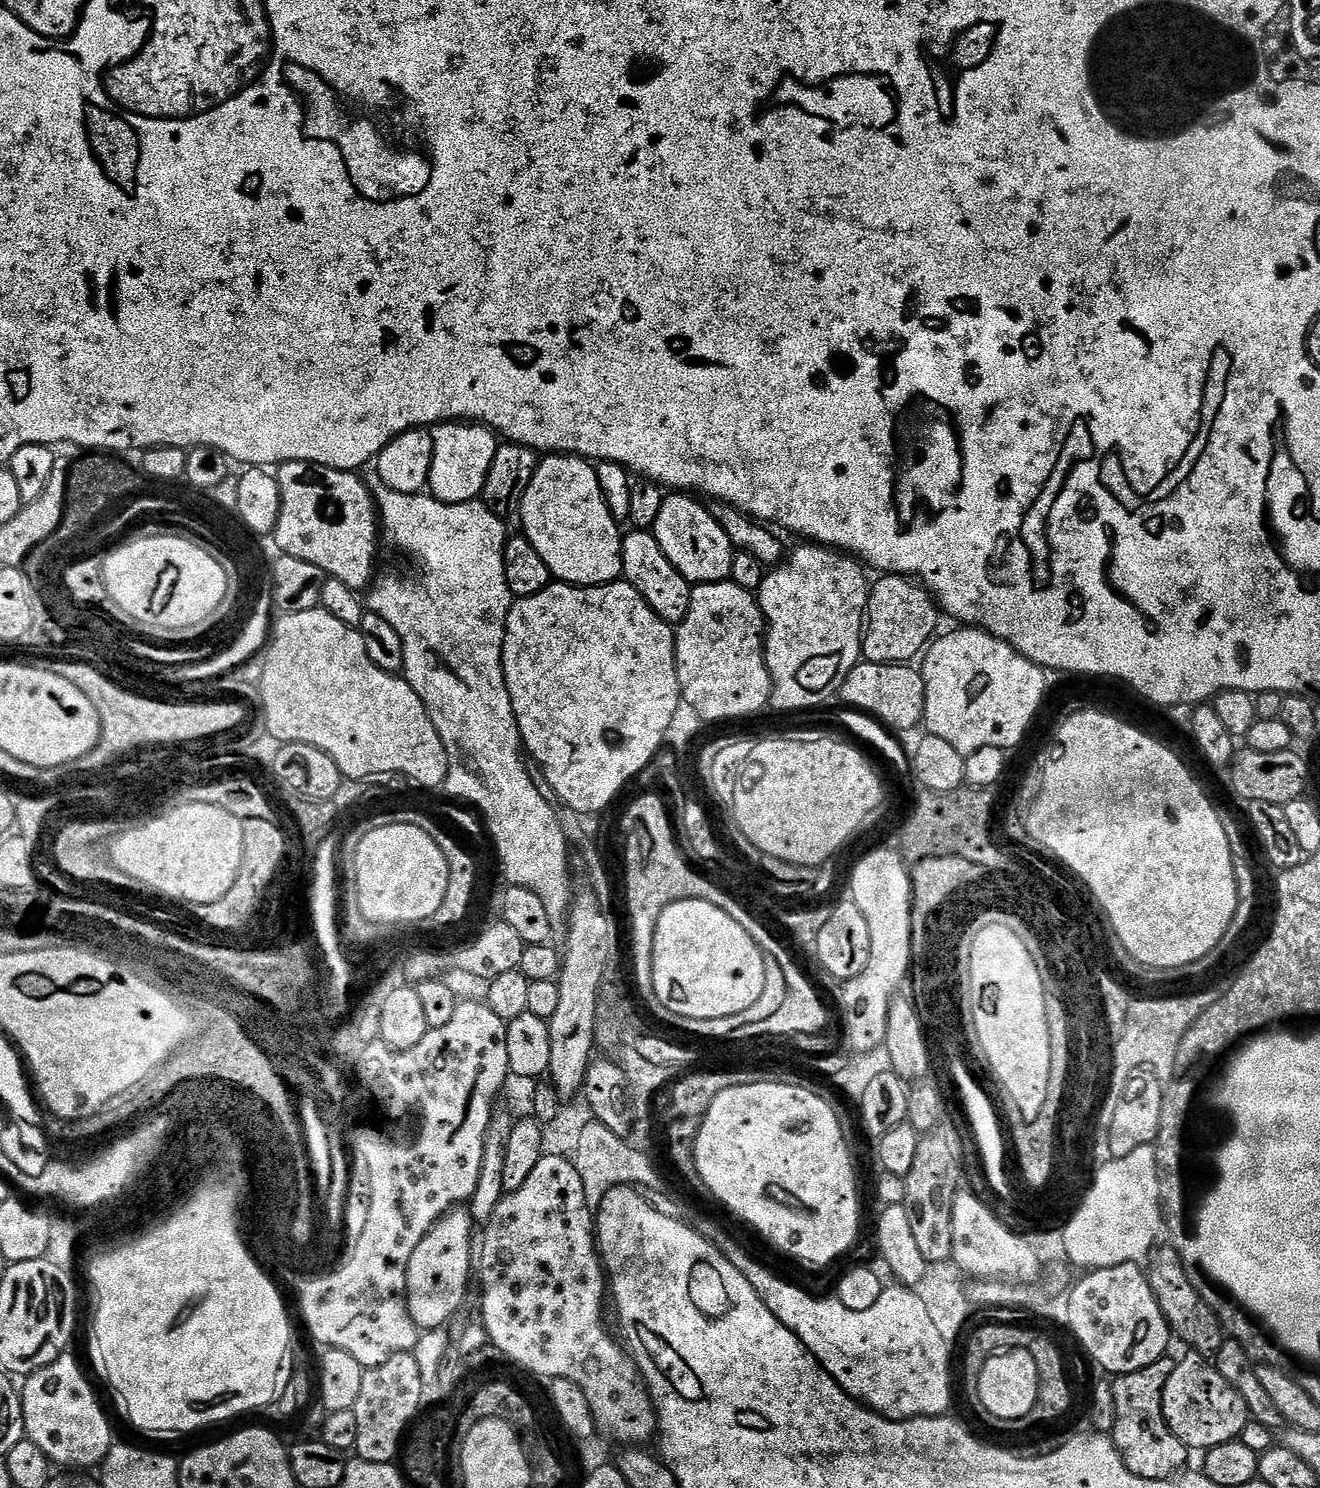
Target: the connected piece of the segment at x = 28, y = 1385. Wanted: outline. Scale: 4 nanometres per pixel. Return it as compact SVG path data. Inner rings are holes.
M70 1354L32 1372L21 1387L24 1430L55 1465L84 1470L101 1465L112 1448L112 1426L89 1382Z

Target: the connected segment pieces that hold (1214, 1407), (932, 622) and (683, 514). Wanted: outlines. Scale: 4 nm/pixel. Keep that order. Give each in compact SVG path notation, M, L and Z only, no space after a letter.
M1189 1355L1173 1367L1164 1387L1164 1417L1170 1430L1192 1450L1207 1450L1240 1438L1250 1424L1246 1402L1207 1359Z
M884 574L879 579L877 584L875 581L871 585L868 593L868 610L862 637L862 656L870 663L907 665L914 661L912 659L916 655L917 659L927 649L933 637L937 635L936 623L939 622L941 613L938 611L938 605L932 593L924 587L923 583L895 574Z
M688 494L669 495L658 513L654 535L666 558L670 558L673 566L693 585L719 584L721 580L727 580L733 575L734 549L726 530L718 526L711 511L692 499L696 498Z

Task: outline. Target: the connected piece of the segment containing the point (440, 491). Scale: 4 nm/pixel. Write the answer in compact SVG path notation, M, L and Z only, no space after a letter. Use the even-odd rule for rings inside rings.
M479 422L438 424L431 433L434 462L431 463L431 476L428 479L429 493L447 504L461 504L481 497L500 445L497 433Z

